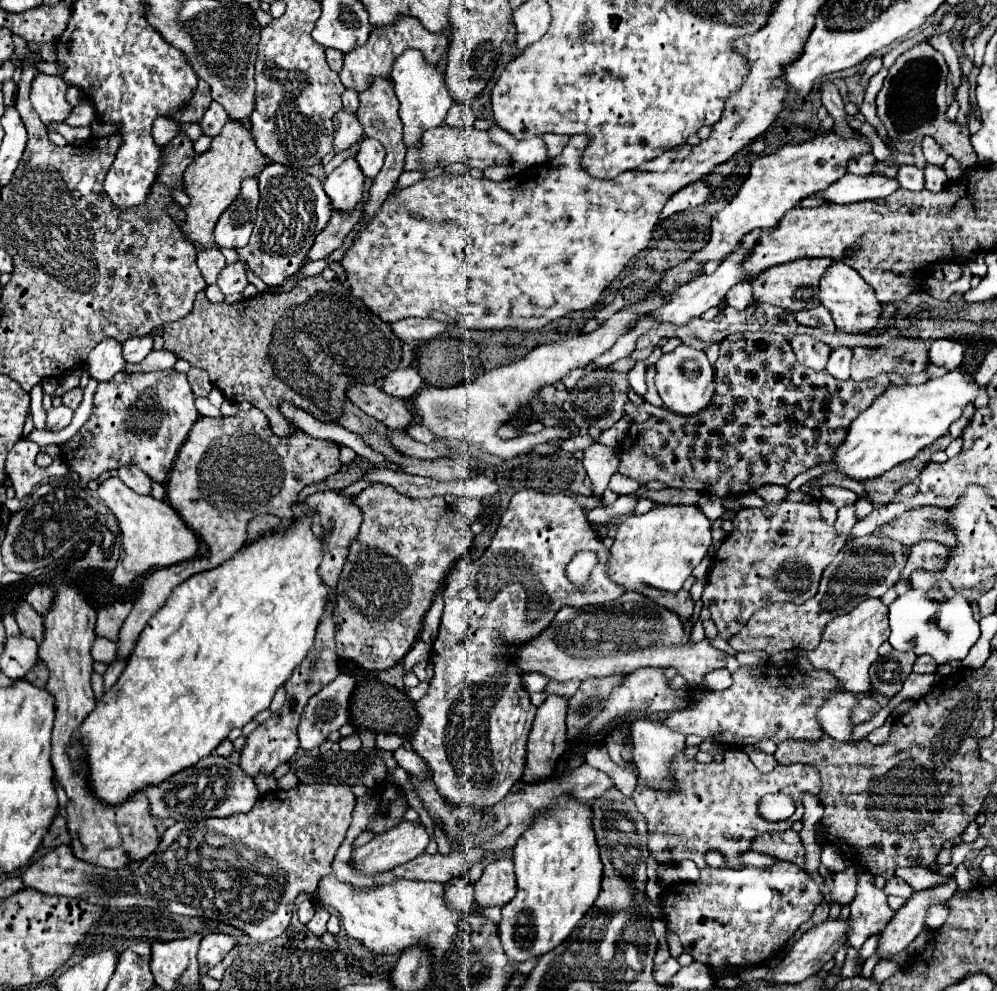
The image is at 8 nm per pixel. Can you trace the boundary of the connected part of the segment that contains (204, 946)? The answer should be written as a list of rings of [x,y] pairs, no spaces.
[[[207,934],[207,936],[203,936],[201,946],[199,946],[199,954],[197,954],[201,972],[205,974],[213,966],[217,966],[225,958],[225,954],[231,952],[235,942],[237,940],[229,934]]]

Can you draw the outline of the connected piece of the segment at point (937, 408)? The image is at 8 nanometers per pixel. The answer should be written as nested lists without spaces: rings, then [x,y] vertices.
[[[959,368],[921,386],[891,386],[851,424],[843,444],[831,458],[835,470],[857,482],[883,476],[893,466],[911,460],[921,448],[941,438],[951,422],[961,416],[963,408],[977,398],[977,392],[977,382]]]

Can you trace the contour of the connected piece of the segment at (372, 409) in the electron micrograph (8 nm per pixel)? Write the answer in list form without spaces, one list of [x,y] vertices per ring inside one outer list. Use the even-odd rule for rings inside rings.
[[[375,384],[349,388],[347,398],[371,418],[383,422],[389,430],[407,430],[413,422],[413,414],[407,402],[387,396]]]

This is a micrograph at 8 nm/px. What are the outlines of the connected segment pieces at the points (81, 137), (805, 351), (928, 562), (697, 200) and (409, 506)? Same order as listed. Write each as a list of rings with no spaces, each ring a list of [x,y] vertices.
[[[55,124],[55,126],[47,126],[47,130],[51,130],[51,132],[57,130],[57,132],[61,132],[61,134],[65,136],[65,140],[71,142],[71,144],[85,142],[85,140],[91,138],[89,126],[85,126],[85,128],[73,128],[73,126],[67,126],[67,124]]]
[[[795,334],[791,338],[791,348],[799,360],[799,364],[811,368],[811,370],[825,370],[825,364],[829,360],[831,348],[813,340],[809,334]]]
[[[923,540],[923,542],[911,546],[909,560],[907,560],[905,570],[901,572],[901,578],[905,580],[905,576],[909,576],[917,568],[927,568],[927,570],[939,568],[939,564],[943,564],[943,560],[947,560],[947,548],[943,548],[943,544]]]
[[[701,180],[701,182],[695,182],[695,184],[687,186],[687,188],[681,188],[681,190],[679,190],[675,196],[671,196],[669,202],[663,206],[663,212],[659,214],[661,222],[667,220],[669,216],[673,216],[675,212],[687,210],[689,206],[695,208],[695,206],[705,204],[707,198],[709,198],[709,194],[711,194],[711,188],[709,188],[707,182],[703,182],[703,180]]]
[[[373,484],[353,496],[353,502],[361,508],[363,522],[355,542],[349,548],[337,584],[337,604],[333,610],[337,624],[337,656],[353,660],[365,670],[387,670],[403,660],[403,656],[417,642],[423,628],[423,618],[431,608],[431,602],[441,588],[447,570],[461,554],[471,548],[473,532],[469,522],[461,514],[457,514],[453,508],[449,510],[443,496],[415,500],[401,496],[395,488],[387,484]]]

